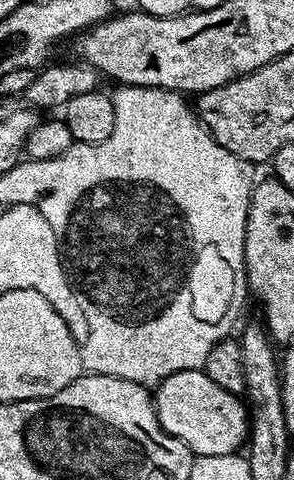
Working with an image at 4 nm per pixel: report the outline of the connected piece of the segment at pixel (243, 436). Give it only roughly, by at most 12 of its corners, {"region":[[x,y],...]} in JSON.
{"region":[[202,369],[153,396],[161,427],[195,457],[244,448],[249,409]]}

